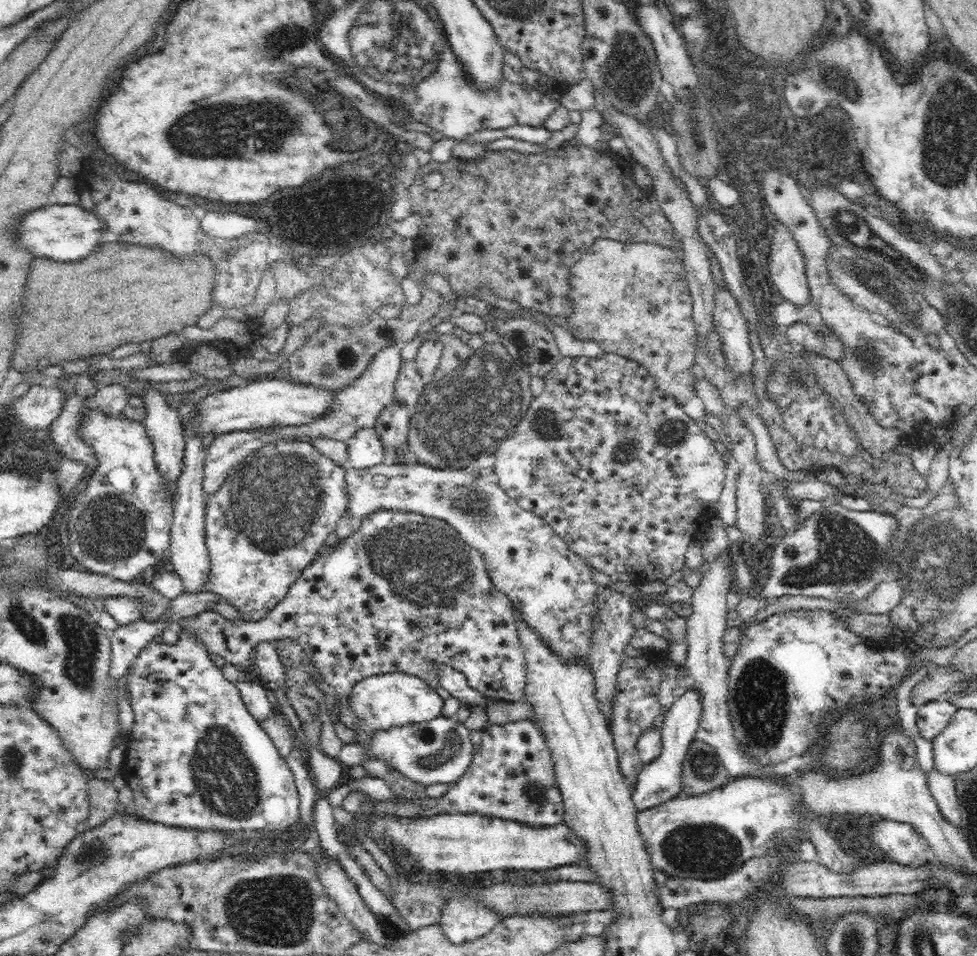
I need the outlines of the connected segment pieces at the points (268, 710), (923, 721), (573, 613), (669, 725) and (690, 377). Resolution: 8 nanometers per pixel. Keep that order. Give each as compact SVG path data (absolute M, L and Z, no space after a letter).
M242 682L238 684L238 689L240 689L243 704L249 711L249 714L258 724L264 726L266 720L270 718L275 705L264 683L248 684Z
M946 697L926 704L918 710L917 715L917 727L921 736L928 742L934 742L958 710L958 705L950 702Z
M387 456L386 462L378 466L361 469L354 468L354 466L350 465L344 468L345 481L347 482L347 490L349 491L350 502L348 508L350 508L350 511L353 513L354 531L358 530L361 519L364 518L366 514L370 514L373 511L378 511L381 509L391 510L398 508L416 511L420 514L436 518L443 518L446 522L448 522L448 524L450 524L450 526L452 526L452 528L455 528L461 534L461 537L466 542L470 542L472 546L475 546L484 555L485 562L487 563L487 570L491 575L494 586L498 590L504 591L504 594L508 595L511 602L514 602L516 606L520 607L523 614L526 614L527 622L530 623L531 626L534 626L535 629L543 635L543 638L546 638L547 642L551 643L551 646L554 647L555 650L558 650L560 654L570 655L570 657L574 654L587 654L588 642L590 642L590 616L592 616L592 612L594 612L594 607L592 607L590 600L592 600L592 594L594 594L594 588L597 584L591 579L591 566L580 560L580 558L576 557L576 555L568 552L568 549L564 546L564 541L560 540L560 537L558 537L552 530L552 527L548 528L548 524L544 526L544 522L542 522L540 517L535 514L530 514L528 511L521 510L520 506L518 506L518 504L504 492L504 489L501 489L496 483L484 481L480 475L472 477L472 475L469 475L465 469L436 470L428 465L420 464L406 465L404 467L404 465L398 465L396 463L391 464L389 461L390 456Z
M689 681L687 690L674 702L672 708L665 715L661 730L661 754L652 763L645 765L639 774L632 793L633 803L637 810L656 806L681 794L680 774L684 756L690 747L698 729L704 706L704 695L694 681Z
M599 239L568 270L569 312L562 318L574 338L593 340L602 347L604 353L617 353L634 360L649 370L668 394L674 394L679 402L695 407L699 350L696 346L694 302L684 259L683 252L676 253L670 247L655 243L622 243Z

